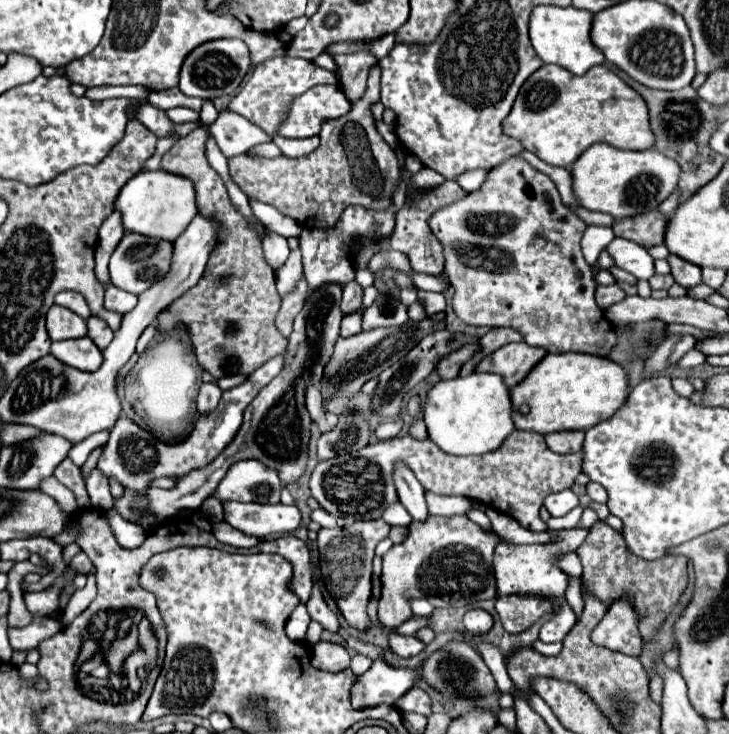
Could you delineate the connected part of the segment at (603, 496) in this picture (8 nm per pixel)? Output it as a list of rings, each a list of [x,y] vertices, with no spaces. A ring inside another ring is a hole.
[[[587,483],[587,493],[597,503],[605,503],[607,501],[607,491],[603,487],[599,487],[599,483]]]

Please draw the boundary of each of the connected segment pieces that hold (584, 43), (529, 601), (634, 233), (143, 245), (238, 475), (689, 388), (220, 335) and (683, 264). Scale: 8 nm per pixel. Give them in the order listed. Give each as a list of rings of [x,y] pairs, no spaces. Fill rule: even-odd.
[[[537,5],[529,19],[529,39],[533,49],[541,57],[543,63],[555,63],[573,75],[583,75],[589,67],[601,65],[605,59],[601,51],[597,51],[591,43],[589,29],[591,29],[593,13],[575,9],[575,7],[557,7],[557,5]]]
[[[503,595],[497,599],[495,609],[509,633],[521,633],[543,615],[553,615],[557,611],[555,603],[549,599],[535,599],[529,595]]]
[[[655,209],[655,211],[635,215],[635,217],[629,217],[623,221],[615,221],[611,229],[613,229],[615,237],[631,239],[643,247],[653,247],[653,245],[663,243],[665,225],[667,225],[667,217]]]
[[[135,233],[123,235],[123,239],[119,241],[117,249],[111,255],[111,265],[109,265],[111,283],[123,291],[137,293],[137,295],[147,291],[147,287],[155,285],[159,279],[165,277],[171,263],[171,249],[173,245],[163,239],[151,239]]]
[[[245,459],[233,463],[227,475],[215,489],[215,497],[221,501],[257,501],[257,503],[279,503],[281,481],[275,471],[257,459]],[[269,487],[269,493],[259,491]]]
[[[673,379],[673,389],[681,395],[681,397],[689,397],[691,393],[695,393],[693,385],[689,379]]]
[[[197,127],[179,139],[161,159],[161,169],[193,181],[197,211],[219,223],[217,245],[209,255],[203,277],[191,291],[185,291],[167,311],[159,313],[157,331],[169,333],[183,323],[189,329],[199,365],[215,379],[227,375],[251,375],[279,351],[287,349],[287,339],[275,327],[281,297],[275,289],[275,271],[263,255],[263,235],[231,203],[223,179],[205,159],[207,131]]]
[[[669,255],[667,261],[669,261],[669,265],[671,265],[671,275],[673,275],[675,281],[677,281],[679,285],[683,285],[685,289],[703,283],[701,267],[693,265],[693,263],[687,263],[687,261],[683,261],[683,259],[677,257],[677,255]]]

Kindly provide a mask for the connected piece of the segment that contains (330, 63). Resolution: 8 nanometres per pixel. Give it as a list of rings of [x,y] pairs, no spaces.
[[[323,53],[323,55],[319,55],[319,57],[313,59],[313,61],[315,61],[315,65],[319,65],[319,67],[331,71],[333,75],[337,75],[337,81],[339,81],[339,71],[335,71],[335,61],[333,61],[333,57],[331,57],[329,53]]]

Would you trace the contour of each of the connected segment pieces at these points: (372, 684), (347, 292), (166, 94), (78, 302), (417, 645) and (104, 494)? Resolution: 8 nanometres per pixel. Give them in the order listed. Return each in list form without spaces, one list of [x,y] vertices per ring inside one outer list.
[[[382,657],[373,661],[371,669],[359,675],[359,681],[353,685],[353,707],[367,705],[395,705],[397,699],[407,693],[419,677],[417,669],[411,667],[393,667]]]
[[[351,281],[343,287],[343,297],[341,297],[341,311],[343,315],[351,313],[351,311],[359,311],[361,307],[361,295],[363,295],[363,289]]]
[[[178,87],[159,92],[150,91],[147,101],[151,105],[164,111],[183,106],[199,112],[203,103],[203,100],[200,98],[184,95]]]
[[[61,291],[55,297],[55,303],[57,305],[63,305],[63,307],[67,307],[71,311],[75,311],[79,317],[91,317],[91,311],[89,311],[87,301],[77,291]]]
[[[389,633],[389,647],[403,659],[409,659],[409,657],[415,657],[417,653],[423,651],[423,643],[417,639],[417,637],[403,637],[403,635],[395,635],[395,633]]]
[[[97,469],[91,471],[91,475],[85,479],[85,483],[87,483],[87,491],[89,491],[89,499],[91,499],[93,507],[97,507],[97,509],[111,509],[113,507],[109,483],[101,471],[97,471]]]

